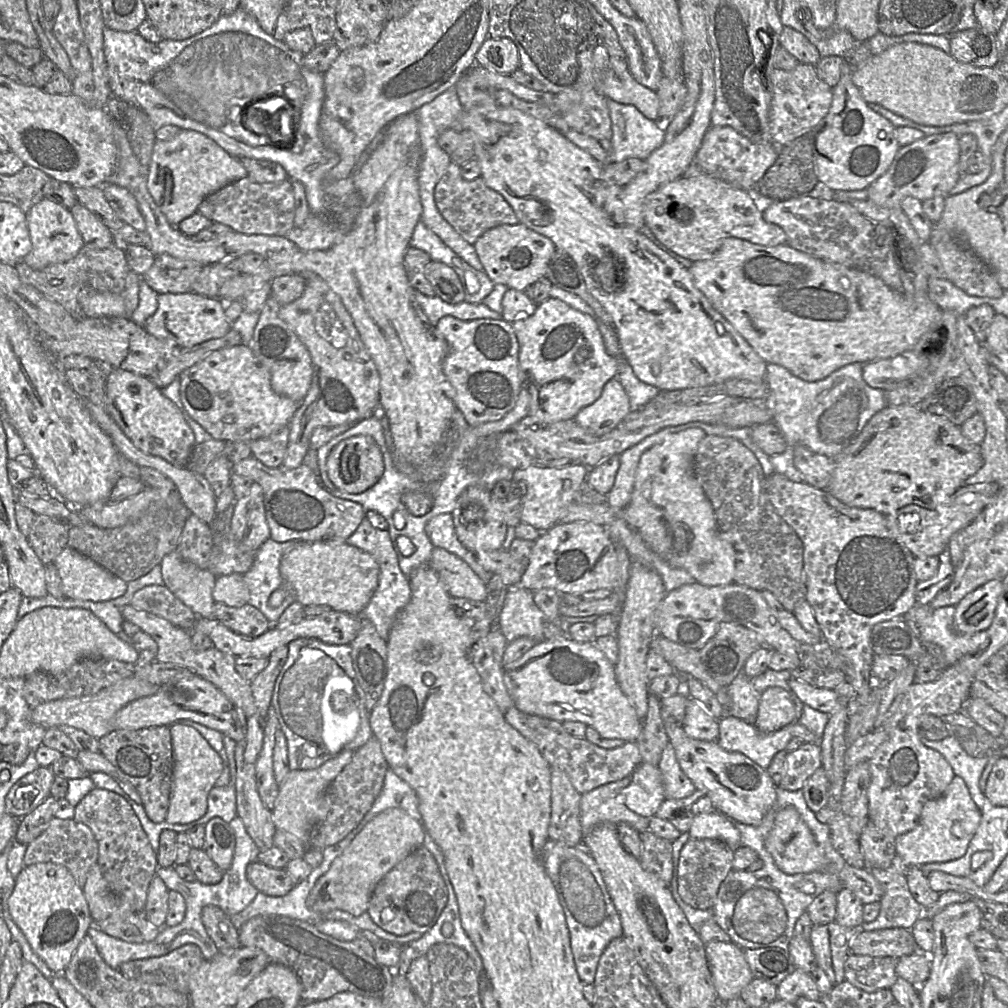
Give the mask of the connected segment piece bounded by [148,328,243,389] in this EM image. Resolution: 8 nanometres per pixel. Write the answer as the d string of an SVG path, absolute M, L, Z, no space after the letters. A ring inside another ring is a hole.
M231 328L228 333L216 339L211 339L198 345L181 348L180 352L160 369L153 377L150 378L153 383L160 389L171 384L186 369L197 364L210 353L222 348L228 348L243 343L242 336L239 332Z

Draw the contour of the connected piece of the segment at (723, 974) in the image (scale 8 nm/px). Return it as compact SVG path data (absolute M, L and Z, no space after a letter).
M733 942L705 944L712 980L721 1001L740 997L741 991L754 978L744 950Z

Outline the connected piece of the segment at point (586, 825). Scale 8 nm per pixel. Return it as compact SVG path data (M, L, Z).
M631 776L605 784L581 795L580 821L583 837L602 823L627 823L639 833L649 830L650 818L640 816L625 805L622 794L631 782Z

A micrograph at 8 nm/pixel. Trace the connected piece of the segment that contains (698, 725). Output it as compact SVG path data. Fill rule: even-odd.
M689 698L682 727L687 736L702 741L717 741L719 721L712 717L697 701Z

